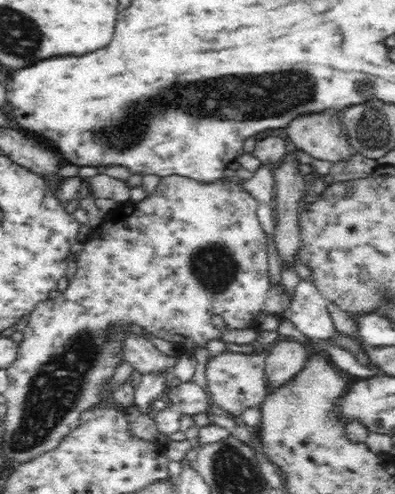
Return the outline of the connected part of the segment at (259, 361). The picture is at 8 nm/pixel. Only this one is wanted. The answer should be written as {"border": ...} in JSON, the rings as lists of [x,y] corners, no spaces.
{"border":[[[260,347],[252,354],[228,351],[218,356],[210,356],[204,372],[206,374],[206,388],[204,388],[206,397],[210,398],[214,406],[218,406],[226,416],[232,419],[240,418],[250,408],[259,409],[270,392],[265,369],[268,355],[268,348]]]}

